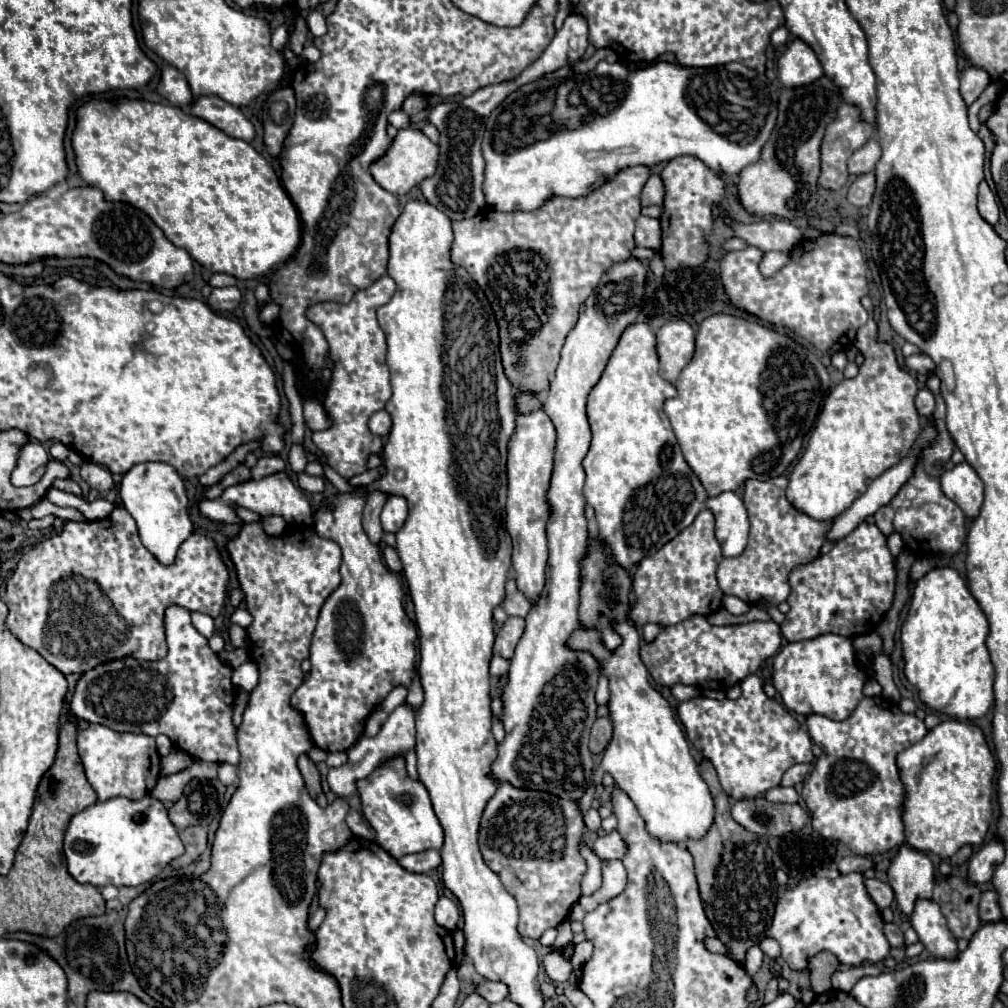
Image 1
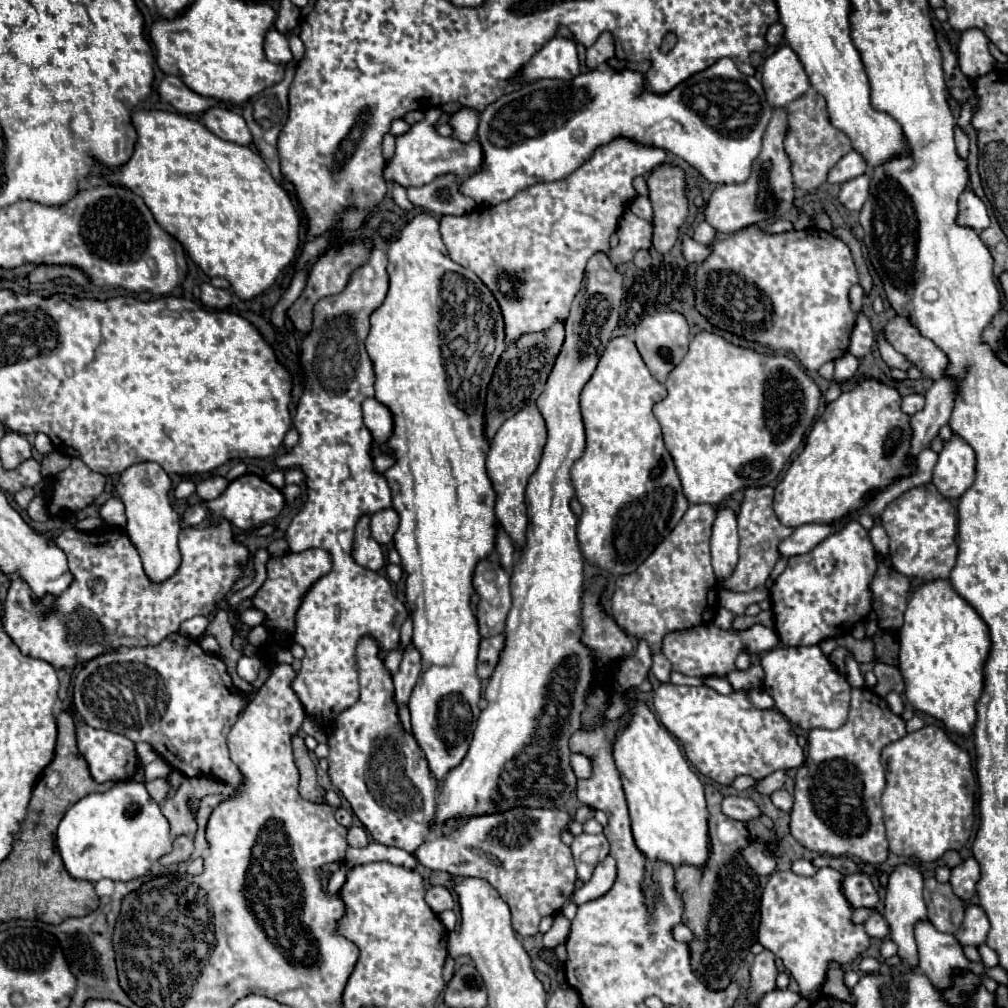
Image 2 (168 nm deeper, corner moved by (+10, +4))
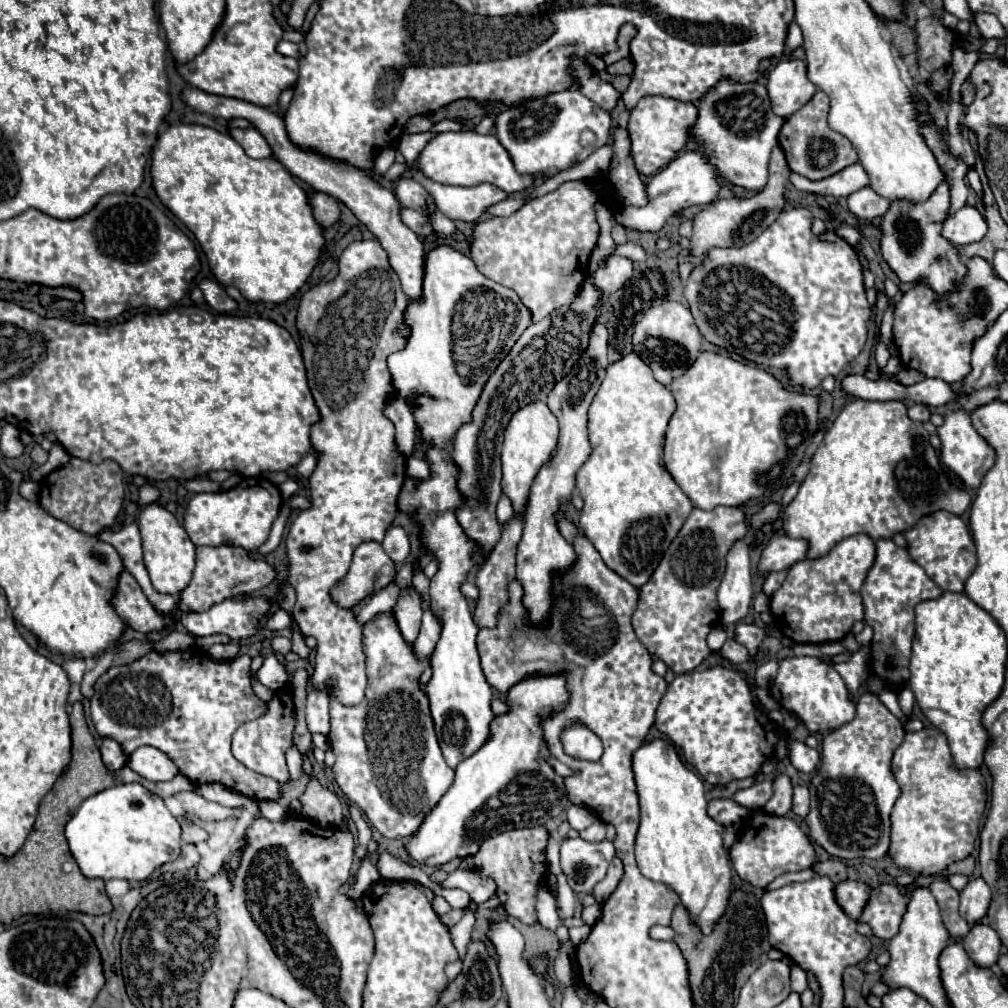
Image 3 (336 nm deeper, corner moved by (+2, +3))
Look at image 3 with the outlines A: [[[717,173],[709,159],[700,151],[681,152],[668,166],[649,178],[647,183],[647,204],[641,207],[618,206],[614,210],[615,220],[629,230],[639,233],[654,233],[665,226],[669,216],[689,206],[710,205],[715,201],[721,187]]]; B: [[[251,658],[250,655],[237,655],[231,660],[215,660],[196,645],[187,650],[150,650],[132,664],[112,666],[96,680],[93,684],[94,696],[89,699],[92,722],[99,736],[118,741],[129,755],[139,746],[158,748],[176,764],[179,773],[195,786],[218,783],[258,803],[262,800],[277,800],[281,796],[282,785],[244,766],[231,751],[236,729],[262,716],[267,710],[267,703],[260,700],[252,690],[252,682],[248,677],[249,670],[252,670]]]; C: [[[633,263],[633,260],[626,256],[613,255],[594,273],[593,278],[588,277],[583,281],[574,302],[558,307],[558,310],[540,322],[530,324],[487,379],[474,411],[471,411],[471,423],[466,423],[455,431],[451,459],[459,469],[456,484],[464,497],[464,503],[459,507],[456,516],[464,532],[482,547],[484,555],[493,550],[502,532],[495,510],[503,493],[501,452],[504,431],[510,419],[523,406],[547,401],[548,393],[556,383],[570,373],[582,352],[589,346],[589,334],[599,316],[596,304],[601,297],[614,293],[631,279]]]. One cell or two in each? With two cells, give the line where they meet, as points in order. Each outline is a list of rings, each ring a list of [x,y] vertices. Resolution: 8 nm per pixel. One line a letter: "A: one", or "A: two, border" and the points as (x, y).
A: one
B: one
C: one

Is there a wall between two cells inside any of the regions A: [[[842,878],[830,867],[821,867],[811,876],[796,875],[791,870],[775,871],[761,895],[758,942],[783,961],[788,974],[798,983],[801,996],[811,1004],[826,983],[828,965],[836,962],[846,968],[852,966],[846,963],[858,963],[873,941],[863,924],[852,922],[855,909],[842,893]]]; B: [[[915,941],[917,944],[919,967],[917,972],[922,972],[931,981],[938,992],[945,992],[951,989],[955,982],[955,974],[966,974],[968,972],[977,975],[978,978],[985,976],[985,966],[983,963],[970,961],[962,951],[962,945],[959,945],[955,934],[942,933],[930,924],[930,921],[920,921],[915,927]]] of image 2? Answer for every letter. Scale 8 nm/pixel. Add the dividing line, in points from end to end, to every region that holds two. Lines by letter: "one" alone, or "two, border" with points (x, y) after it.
A: one
B: one

